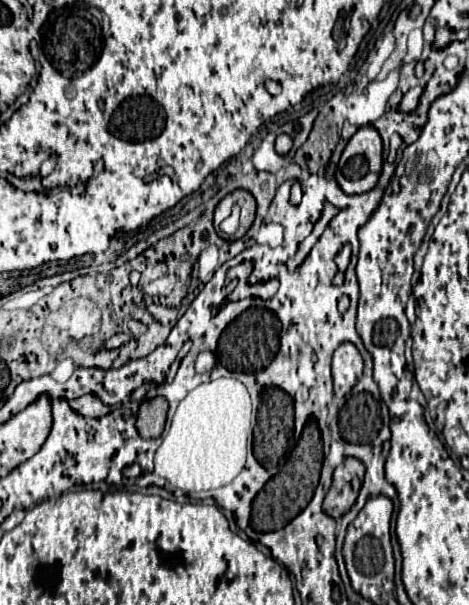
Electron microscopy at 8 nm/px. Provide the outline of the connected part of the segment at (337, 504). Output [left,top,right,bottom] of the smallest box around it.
[323,458,365,518]

